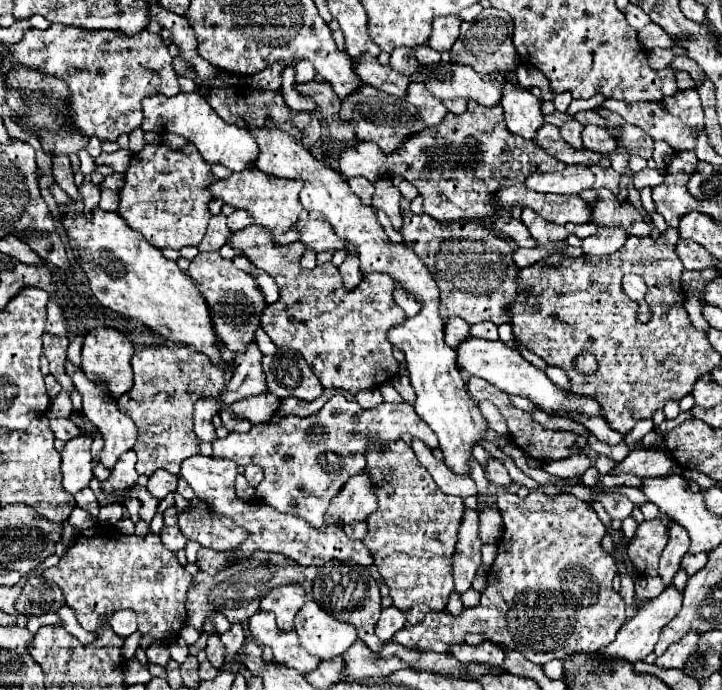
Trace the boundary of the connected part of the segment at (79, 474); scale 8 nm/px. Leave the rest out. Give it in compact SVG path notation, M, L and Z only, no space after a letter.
M80 434L66 442L62 450L62 486L66 492L76 494L92 480L92 436Z

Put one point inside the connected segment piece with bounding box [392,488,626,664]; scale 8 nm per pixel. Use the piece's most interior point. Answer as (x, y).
(549, 594)

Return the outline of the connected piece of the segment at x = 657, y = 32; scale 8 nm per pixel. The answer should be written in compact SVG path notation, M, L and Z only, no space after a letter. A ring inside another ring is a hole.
M644 26L644 28L638 32L638 38L640 38L640 44L642 44L648 52L654 50L654 48L658 48L658 46L670 48L670 46L680 44L678 38L670 36L670 34L668 34L664 28L660 28L660 26Z

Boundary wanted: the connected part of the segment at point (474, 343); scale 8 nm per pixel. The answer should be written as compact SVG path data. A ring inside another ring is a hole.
M470 338L470 340L464 340L464 344L460 344L456 348L456 352L458 352L458 360L456 360L458 368L466 370L470 376L484 378L486 382L490 382L492 386L500 388L506 394L516 394L516 396L524 396L524 398L532 400L546 414L556 414L556 412L570 414L570 412L576 412L576 414L584 414L584 416L604 418L602 408L600 408L596 398L584 396L584 394L574 394L574 392L564 392L542 370L532 366L528 360L524 360L518 350L508 348L500 340L490 342L490 340L482 340L482 338Z

